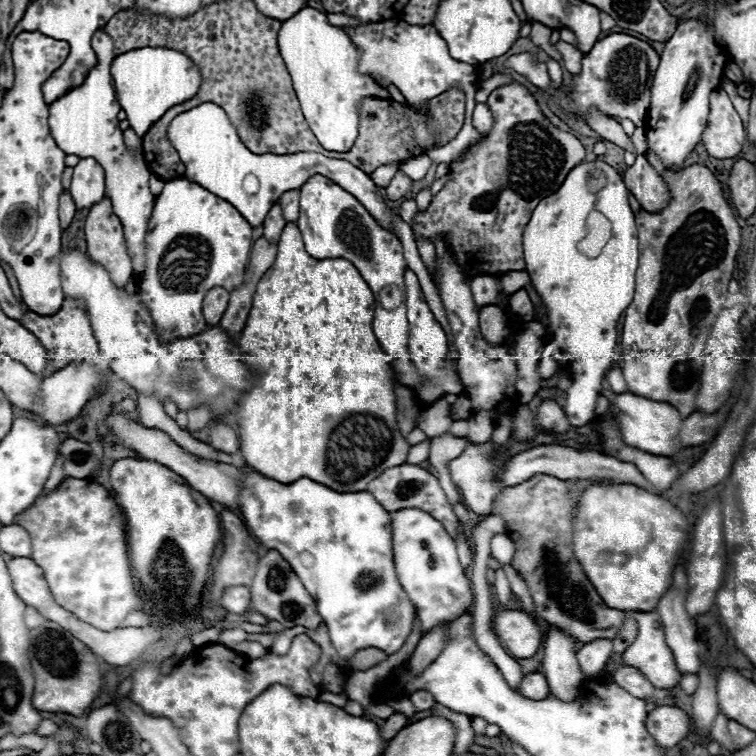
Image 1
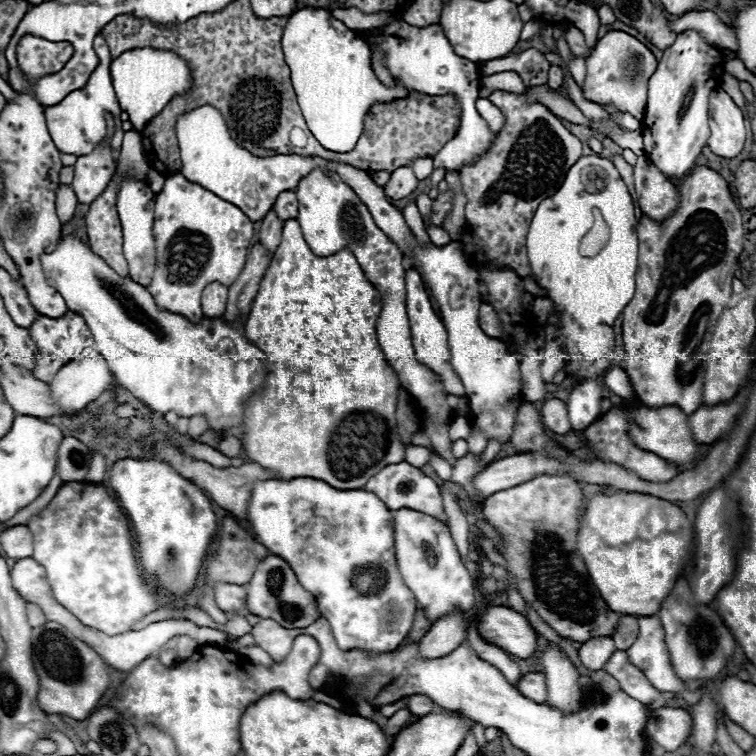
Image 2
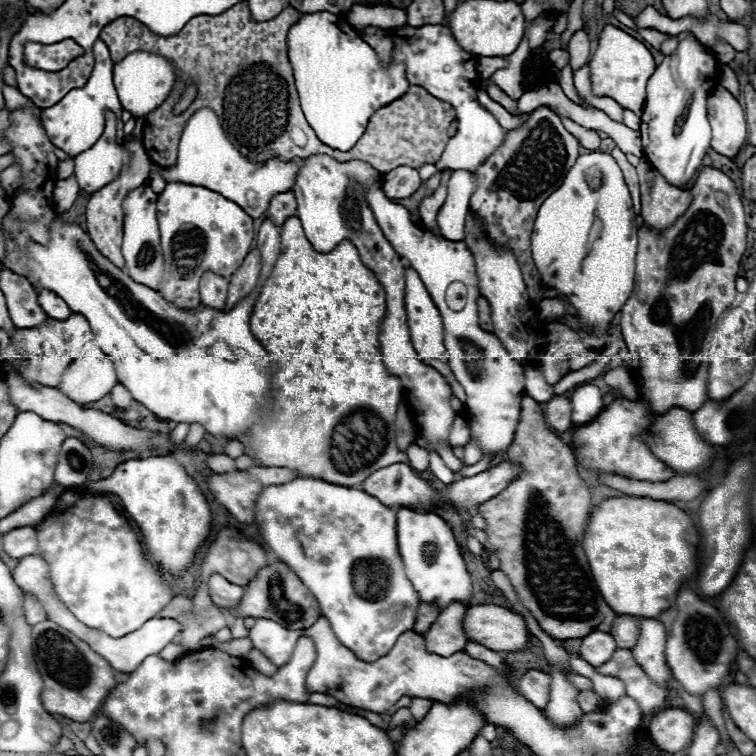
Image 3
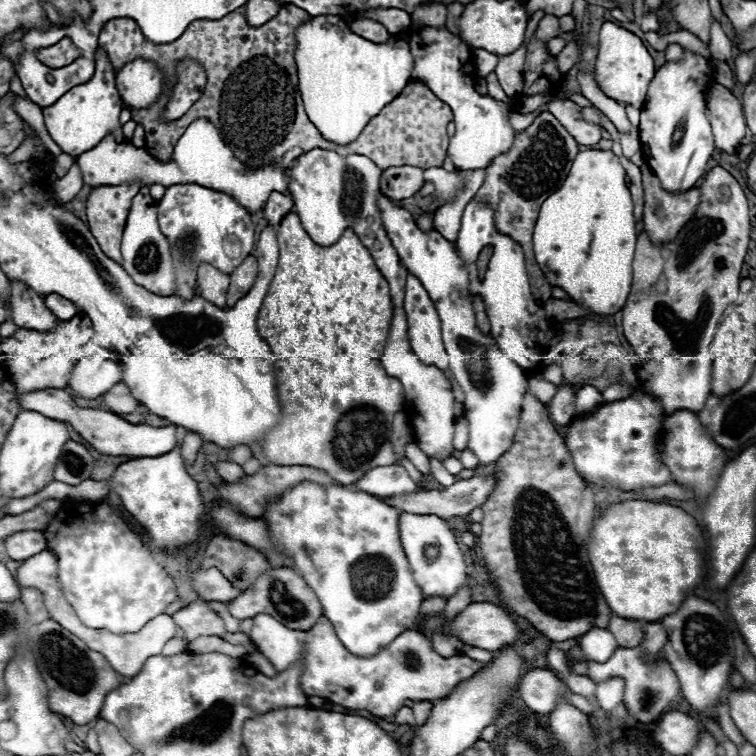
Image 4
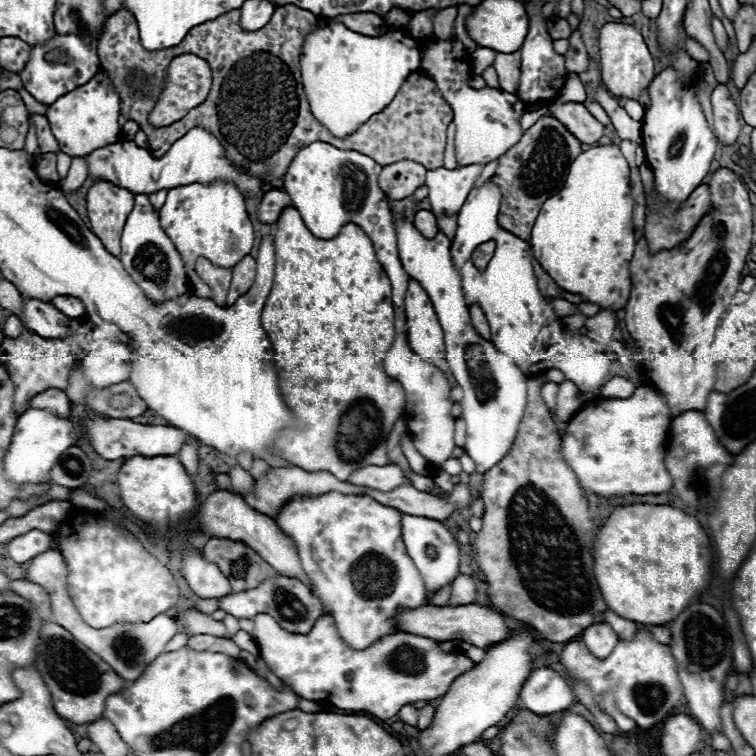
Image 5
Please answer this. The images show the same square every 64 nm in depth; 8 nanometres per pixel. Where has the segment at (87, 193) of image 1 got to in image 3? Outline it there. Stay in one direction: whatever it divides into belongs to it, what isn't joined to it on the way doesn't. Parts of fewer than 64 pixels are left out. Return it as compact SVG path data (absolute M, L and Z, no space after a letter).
M106 122L102 138L86 152L74 158L76 162L76 180L80 190L92 194L102 186L118 178L126 164L128 152L124 146L116 144L116 132L112 132L112 122Z

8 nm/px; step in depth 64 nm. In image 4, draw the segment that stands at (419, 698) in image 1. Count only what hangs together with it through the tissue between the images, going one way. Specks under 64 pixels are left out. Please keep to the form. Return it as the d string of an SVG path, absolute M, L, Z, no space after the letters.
M416 702L414 706L412 706L412 710L414 710L414 716L416 716L416 726L422 726L422 724L426 724L426 720L428 720L428 716L430 716L430 710L432 710L432 702Z

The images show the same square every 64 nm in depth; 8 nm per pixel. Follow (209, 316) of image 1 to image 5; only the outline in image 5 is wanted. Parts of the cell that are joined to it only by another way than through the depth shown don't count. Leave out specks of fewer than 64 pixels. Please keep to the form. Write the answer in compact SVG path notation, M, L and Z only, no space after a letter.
M198 258L196 260L196 272L198 276L212 288L212 294L214 294L214 302L218 306L224 306L224 298L228 294L228 286L230 286L230 278L232 278L232 270L230 268L220 268L220 266L214 266L210 260L206 258Z

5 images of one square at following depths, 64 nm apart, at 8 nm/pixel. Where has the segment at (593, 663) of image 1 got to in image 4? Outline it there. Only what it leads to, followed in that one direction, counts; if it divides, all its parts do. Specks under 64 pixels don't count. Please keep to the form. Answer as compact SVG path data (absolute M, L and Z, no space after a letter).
M594 626L586 634L580 636L580 648L594 662L606 662L612 656L612 652L616 650L616 646L618 644L616 644L612 632L608 632L606 628Z

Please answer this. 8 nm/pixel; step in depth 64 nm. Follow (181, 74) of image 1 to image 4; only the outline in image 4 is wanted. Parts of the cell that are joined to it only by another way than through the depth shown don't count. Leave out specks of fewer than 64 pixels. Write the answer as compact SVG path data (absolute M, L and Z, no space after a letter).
M138 58L130 62L116 74L116 86L120 90L122 100L128 106L144 108L158 100L162 94L162 80L164 74L148 60Z

